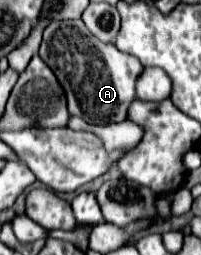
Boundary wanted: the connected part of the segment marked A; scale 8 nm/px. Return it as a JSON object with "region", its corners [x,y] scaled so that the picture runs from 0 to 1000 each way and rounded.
{"region":[[[269,78],[219,110],[199,227],[259,267],[328,353],[338,431],[448,486],[617,478],[647,400],[677,384],[667,329],[706,282],[687,227],[597,204],[567,173],[507,173],[408,78]]]}

